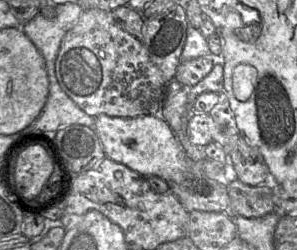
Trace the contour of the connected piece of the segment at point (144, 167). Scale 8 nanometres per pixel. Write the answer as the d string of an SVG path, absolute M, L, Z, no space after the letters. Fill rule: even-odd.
M101 114L95 117L94 129L107 158L129 167L143 177L158 176L171 181L179 180L189 170L199 170L225 186L229 184L225 178L225 165L210 158L198 162L191 160L160 115L123 118Z

